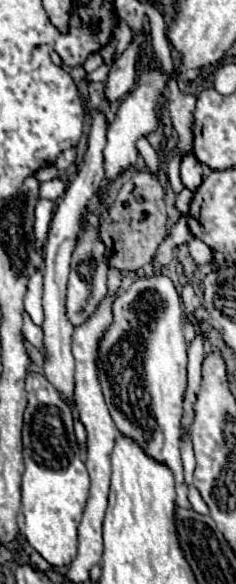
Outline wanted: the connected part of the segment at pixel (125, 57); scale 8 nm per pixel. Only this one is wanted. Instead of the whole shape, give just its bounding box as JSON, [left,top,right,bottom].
[103,33,145,103]

